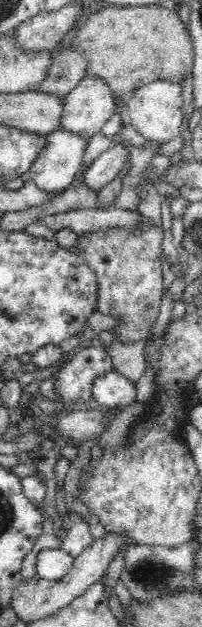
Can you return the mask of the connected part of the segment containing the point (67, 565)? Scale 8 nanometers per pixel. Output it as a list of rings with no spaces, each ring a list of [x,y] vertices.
[[[62,547],[42,549],[37,555],[37,574],[50,581],[62,581],[74,567],[74,558]]]

